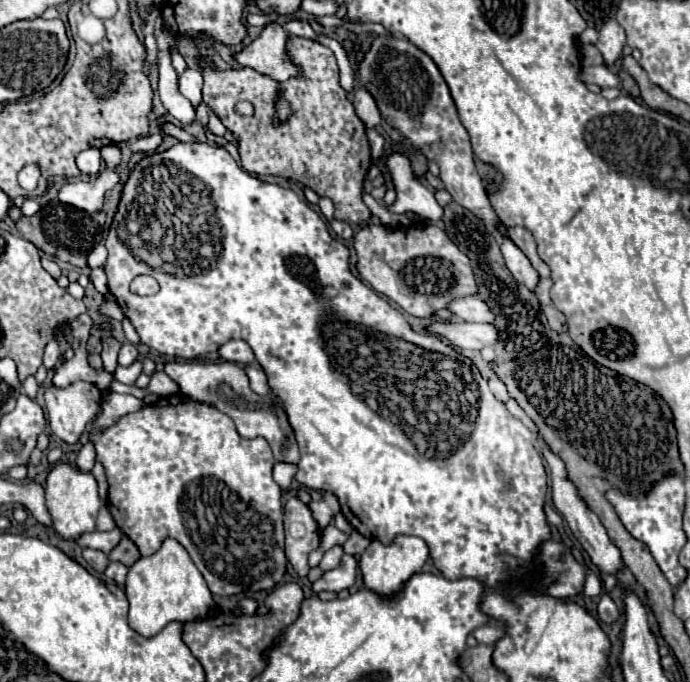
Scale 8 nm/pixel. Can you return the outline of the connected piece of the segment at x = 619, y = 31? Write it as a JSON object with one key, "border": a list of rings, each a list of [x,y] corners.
{"border":[[[609,18],[599,30],[599,40],[597,40],[597,48],[603,54],[607,66],[615,64],[615,60],[621,56],[623,46],[625,46],[625,32],[615,18]]]}

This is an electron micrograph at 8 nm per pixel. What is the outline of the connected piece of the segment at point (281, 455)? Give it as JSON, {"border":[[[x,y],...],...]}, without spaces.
{"border":[[[169,362],[165,364],[167,376],[171,376],[179,386],[181,392],[197,402],[211,402],[223,414],[231,416],[237,432],[241,438],[265,438],[273,450],[275,462],[299,462],[299,448],[291,424],[287,420],[285,410],[273,402],[271,396],[259,396],[249,388],[249,378],[241,366],[235,362],[221,362],[221,364],[203,364],[203,362]]]}

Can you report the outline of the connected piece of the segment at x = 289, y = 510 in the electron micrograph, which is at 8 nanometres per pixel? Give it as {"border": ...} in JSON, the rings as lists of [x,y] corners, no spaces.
{"border":[[[291,498],[285,504],[285,554],[299,576],[307,576],[307,556],[319,548],[321,530],[313,520],[311,510],[299,498]]]}

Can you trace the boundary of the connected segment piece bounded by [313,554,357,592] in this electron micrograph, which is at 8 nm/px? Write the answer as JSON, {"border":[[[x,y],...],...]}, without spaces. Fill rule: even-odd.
{"border":[[[343,554],[341,564],[335,570],[329,570],[323,574],[321,580],[313,582],[313,590],[329,590],[329,592],[339,592],[343,588],[351,588],[357,578],[357,560],[351,554]]]}

